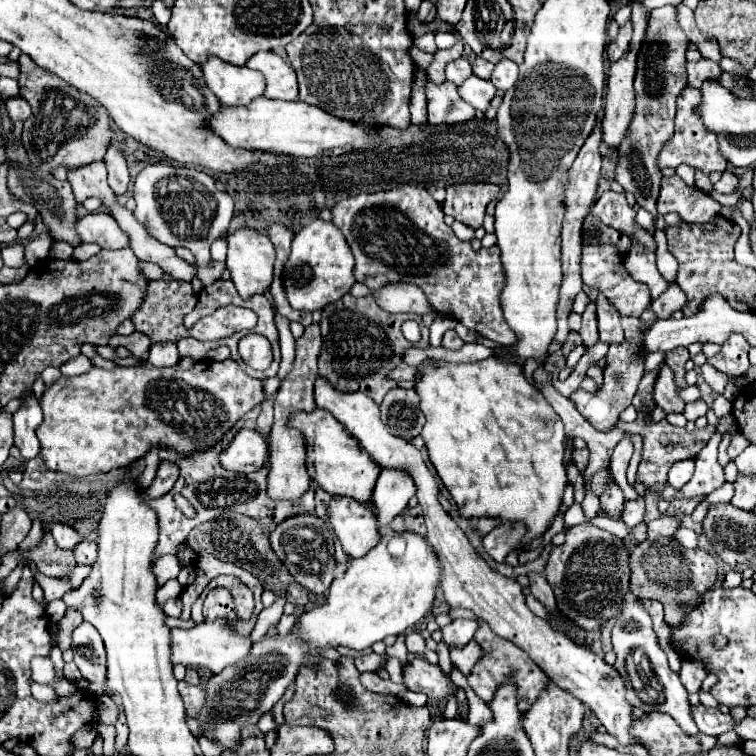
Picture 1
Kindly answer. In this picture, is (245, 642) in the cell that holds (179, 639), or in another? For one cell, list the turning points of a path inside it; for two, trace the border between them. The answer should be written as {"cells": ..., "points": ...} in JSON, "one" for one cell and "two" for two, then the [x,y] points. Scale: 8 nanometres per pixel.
{"cells":"one","points":[[212,641]]}

